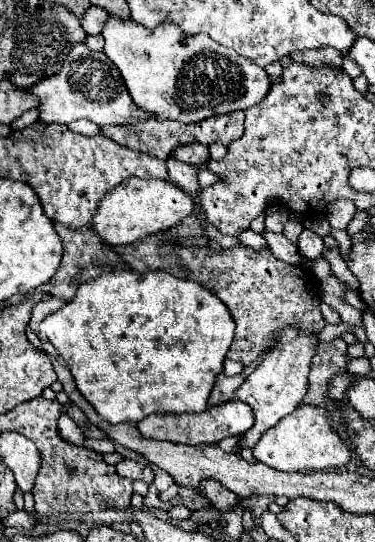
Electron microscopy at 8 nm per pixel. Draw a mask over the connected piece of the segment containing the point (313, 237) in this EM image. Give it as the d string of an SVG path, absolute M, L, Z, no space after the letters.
M304 230L304 232L300 234L300 238L298 238L298 250L300 250L300 254L302 254L304 258L316 260L316 258L320 258L322 252L324 252L324 242L322 242L322 238L320 238L316 232Z

